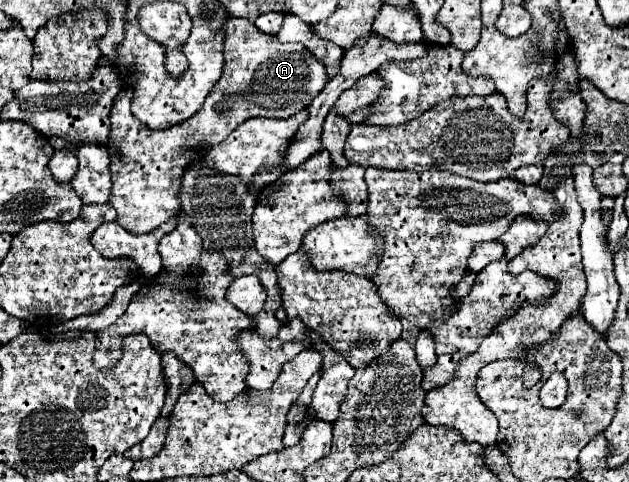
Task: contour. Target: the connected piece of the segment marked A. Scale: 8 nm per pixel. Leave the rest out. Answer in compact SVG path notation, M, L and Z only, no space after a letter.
M229 17L225 23L225 49L223 49L225 65L223 75L205 99L201 111L191 117L189 121L183 121L181 125L175 125L173 129L165 131L153 131L147 125L139 124L139 121L131 115L129 103L131 103L131 91L123 89L115 105L111 109L111 135L109 135L109 155L111 155L111 205L117 211L117 223L131 233L149 233L151 229L157 229L167 219L181 213L181 203L177 199L179 187L181 187L181 175L185 168L191 164L202 161L213 145L221 143L239 123L251 119L251 117L273 117L273 119L285 119L289 115L299 113L301 109L307 109L313 101L313 97L325 87L327 73L325 67L299 43L279 43L277 37L269 37L267 33L261 33L251 21L245 19L233 19Z

